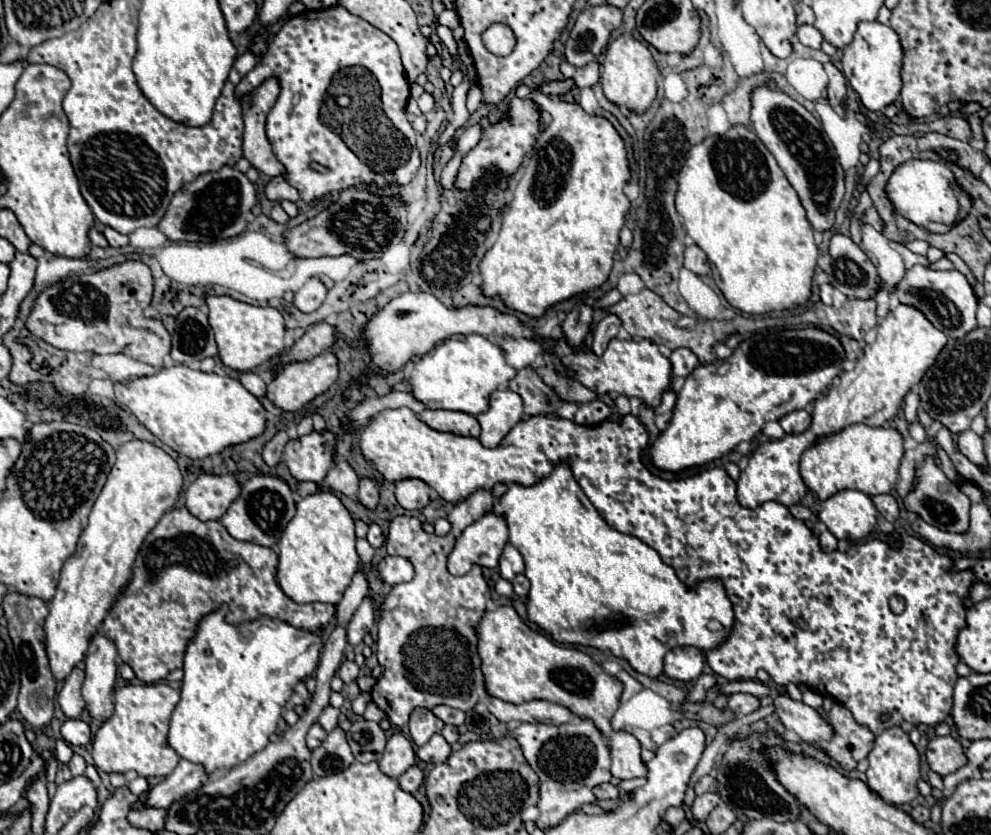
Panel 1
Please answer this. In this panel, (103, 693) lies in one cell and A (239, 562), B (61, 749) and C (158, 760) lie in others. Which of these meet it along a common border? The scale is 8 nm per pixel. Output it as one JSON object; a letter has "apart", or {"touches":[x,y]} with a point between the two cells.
{"A":{"touches":[111,642]},"B":"apart","C":{"touches":[112,708]}}

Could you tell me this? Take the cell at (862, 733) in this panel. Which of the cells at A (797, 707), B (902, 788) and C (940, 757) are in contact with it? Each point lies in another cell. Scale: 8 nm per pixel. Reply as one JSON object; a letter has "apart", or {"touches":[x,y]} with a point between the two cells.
{"A":{"touches":[832,731]},"B":{"touches":[871,747]},"C":"apart"}

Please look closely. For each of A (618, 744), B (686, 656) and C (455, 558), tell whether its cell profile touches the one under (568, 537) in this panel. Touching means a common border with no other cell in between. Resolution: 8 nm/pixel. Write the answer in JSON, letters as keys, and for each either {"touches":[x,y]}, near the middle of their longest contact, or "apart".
{"A":{"touches":[554,640]},"B":{"touches":[678,646]},"C":{"touches":[505,522]}}

